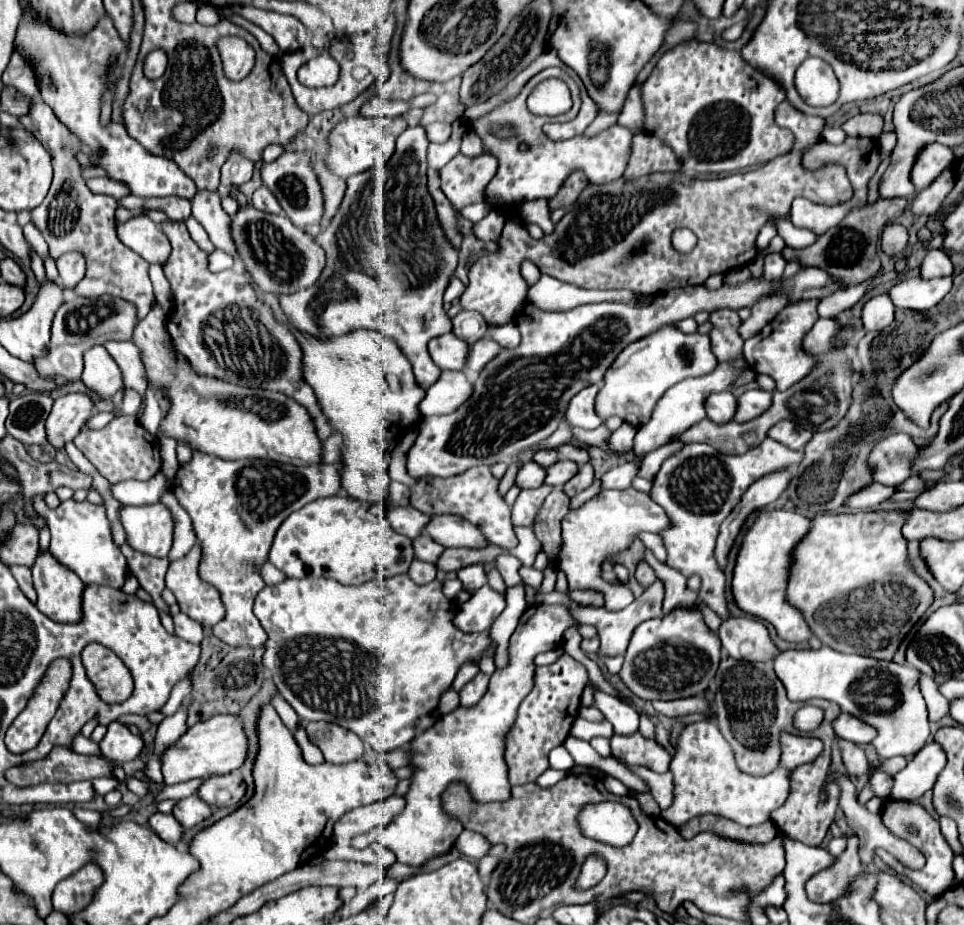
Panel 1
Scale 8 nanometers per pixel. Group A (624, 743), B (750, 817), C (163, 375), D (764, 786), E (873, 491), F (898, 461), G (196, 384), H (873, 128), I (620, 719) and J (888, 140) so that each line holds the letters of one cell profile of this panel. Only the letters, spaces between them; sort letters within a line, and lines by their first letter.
A
B D
C G
E
F
H
I
J

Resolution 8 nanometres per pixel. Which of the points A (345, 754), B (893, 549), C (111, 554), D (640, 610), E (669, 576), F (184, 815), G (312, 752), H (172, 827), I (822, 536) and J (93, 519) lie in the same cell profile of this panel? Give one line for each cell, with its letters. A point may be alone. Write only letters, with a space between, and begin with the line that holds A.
A
B I
C J
D
E
F
G
H

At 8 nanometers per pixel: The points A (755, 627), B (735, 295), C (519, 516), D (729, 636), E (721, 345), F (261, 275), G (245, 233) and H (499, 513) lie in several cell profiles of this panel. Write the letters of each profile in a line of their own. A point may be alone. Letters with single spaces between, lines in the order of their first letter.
A D
B
C
E
F G
H

